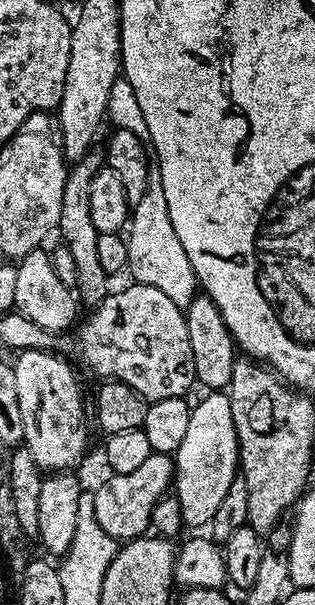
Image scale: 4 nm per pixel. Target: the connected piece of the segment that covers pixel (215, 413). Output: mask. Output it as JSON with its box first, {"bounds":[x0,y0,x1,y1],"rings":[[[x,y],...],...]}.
{"bounds":[173,391,240,526],"rings":[[[210,391],[199,405],[190,411],[188,428],[174,458],[173,492],[182,508],[182,519],[187,526],[210,525],[213,522],[228,487],[232,487],[240,473],[238,460],[238,436],[232,419],[230,398],[225,392]]]}

